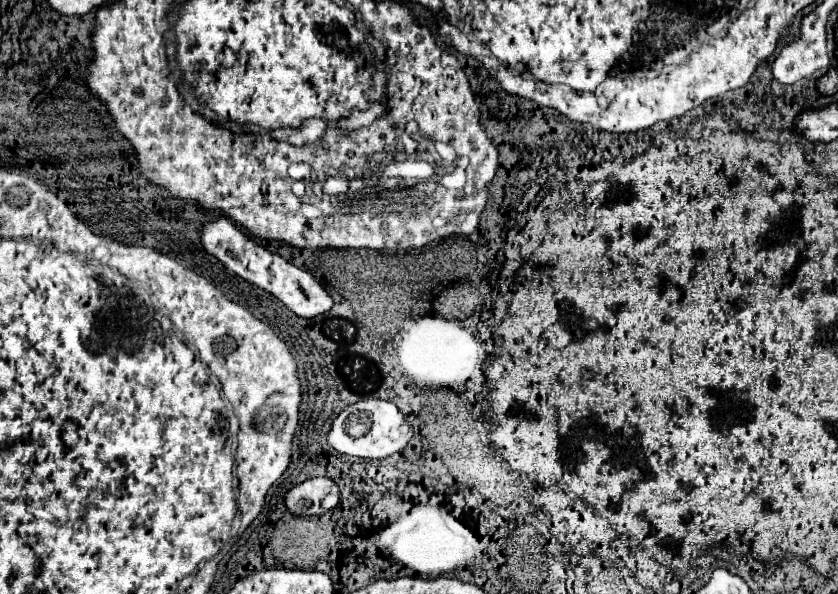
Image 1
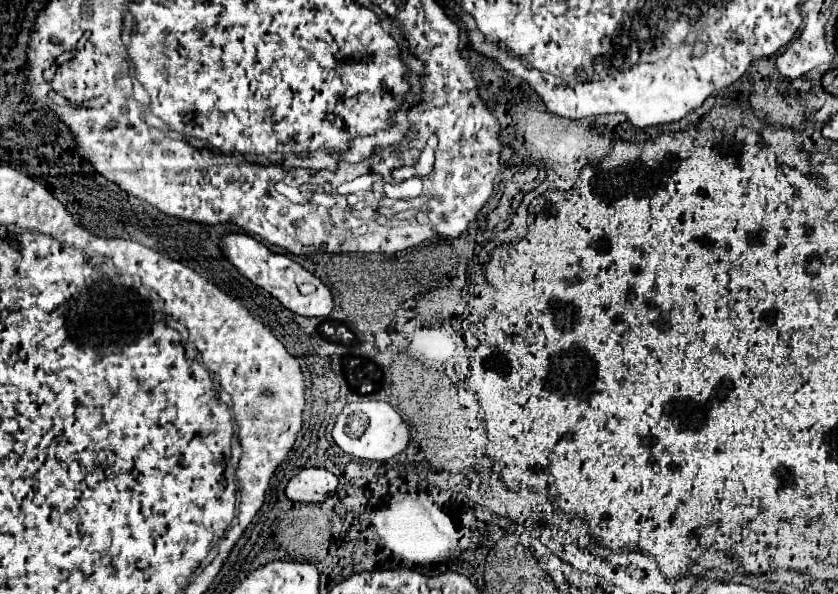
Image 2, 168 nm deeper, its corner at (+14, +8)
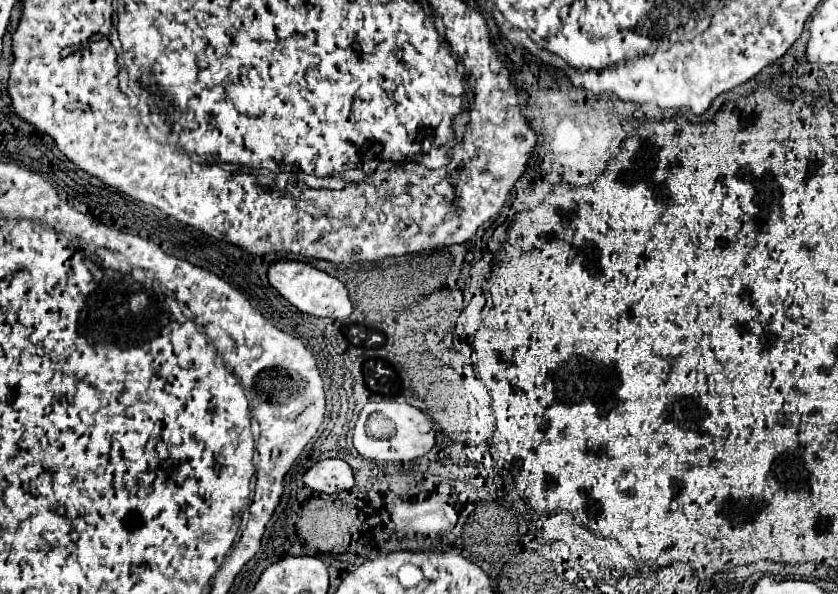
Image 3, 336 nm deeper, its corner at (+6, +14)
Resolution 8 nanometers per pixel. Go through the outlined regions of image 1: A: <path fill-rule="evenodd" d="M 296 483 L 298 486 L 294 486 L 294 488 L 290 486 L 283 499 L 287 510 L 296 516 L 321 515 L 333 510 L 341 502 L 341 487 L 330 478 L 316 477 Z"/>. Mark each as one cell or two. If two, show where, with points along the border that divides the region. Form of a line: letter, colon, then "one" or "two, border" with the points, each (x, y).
A: one

